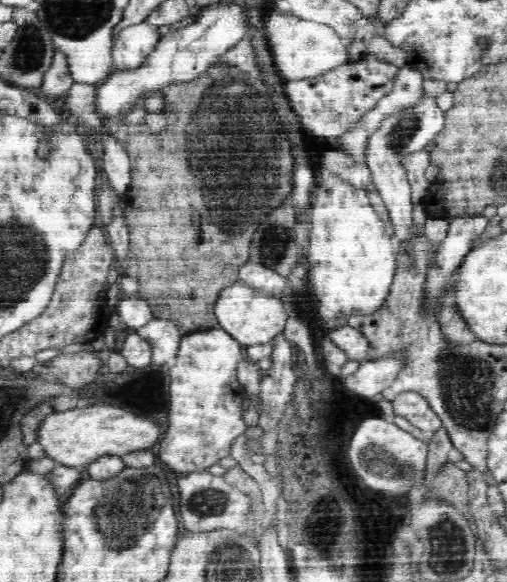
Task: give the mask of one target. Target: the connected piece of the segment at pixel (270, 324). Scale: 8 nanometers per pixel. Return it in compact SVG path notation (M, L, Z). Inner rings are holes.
M237 282L221 292L215 302L214 315L219 328L225 329L245 346L265 344L273 338L282 336L288 317L285 306L278 298L262 294L259 290Z

